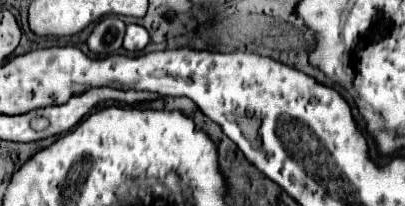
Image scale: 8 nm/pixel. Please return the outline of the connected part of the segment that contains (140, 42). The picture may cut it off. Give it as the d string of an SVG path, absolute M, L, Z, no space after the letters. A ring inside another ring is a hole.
M127 24L123 48L129 52L141 52L149 44L149 32L139 24Z

